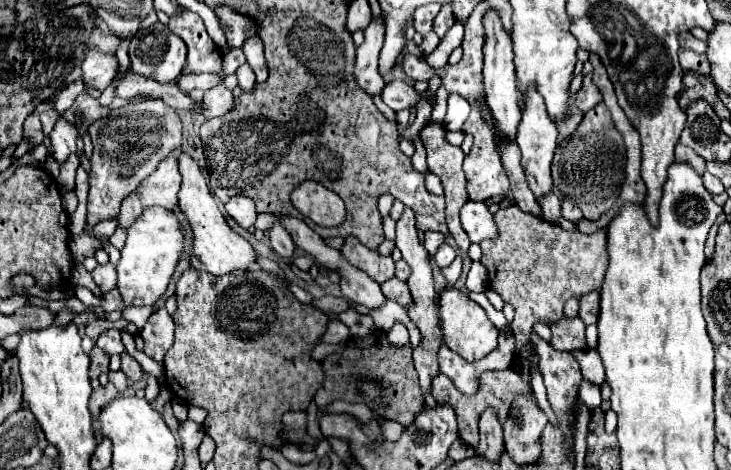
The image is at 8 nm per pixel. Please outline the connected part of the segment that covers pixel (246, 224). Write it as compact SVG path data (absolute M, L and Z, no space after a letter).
M236 194L226 202L226 212L242 226L242 228L250 228L256 222L256 206L254 200L244 196L244 194Z

